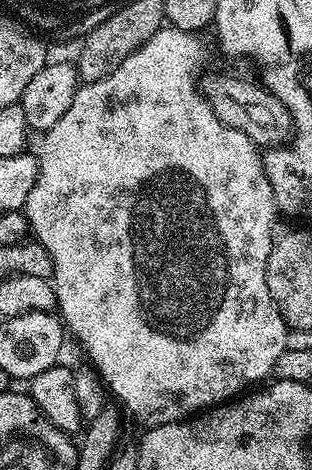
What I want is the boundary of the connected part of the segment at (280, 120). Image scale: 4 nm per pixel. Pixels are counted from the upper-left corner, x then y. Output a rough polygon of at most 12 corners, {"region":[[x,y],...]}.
{"region":[[208,73],[198,88],[226,127],[283,146],[290,111],[263,84]]}

